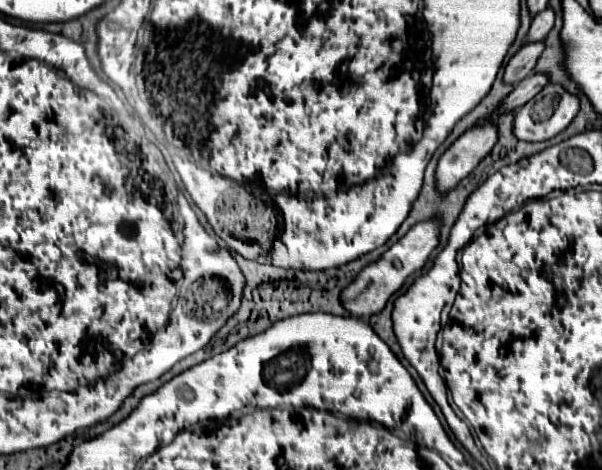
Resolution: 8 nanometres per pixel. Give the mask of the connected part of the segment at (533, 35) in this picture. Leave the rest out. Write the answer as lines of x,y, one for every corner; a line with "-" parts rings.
545,8
543,12
539,12
535,18
533,18
533,24
531,24
531,28
529,28
529,40
543,40
547,34
549,34
549,30
553,28
553,24
555,24
555,10
553,8

